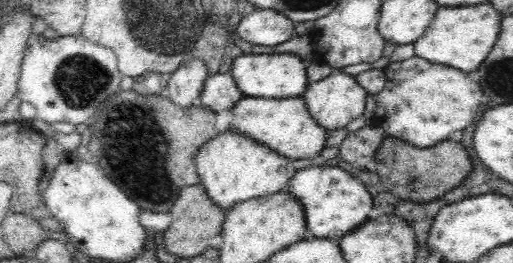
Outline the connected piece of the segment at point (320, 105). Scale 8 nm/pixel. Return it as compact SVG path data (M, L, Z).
M334 69L328 77L307 84L306 91L301 97L304 98L306 108L312 114L312 118L326 131L332 131L332 129L346 127L350 121L360 117L364 113L368 95L369 93L356 82L354 76Z

